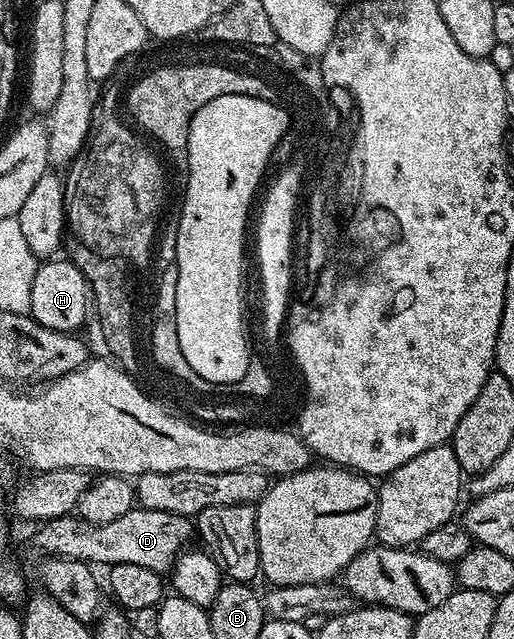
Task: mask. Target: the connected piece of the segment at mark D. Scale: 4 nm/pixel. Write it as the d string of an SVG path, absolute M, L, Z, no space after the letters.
M134 508L118 520L110 520L110 524L90 524L78 516L64 514L60 518L49 518L39 529L32 542L41 550L41 555L73 558L103 568L142 564L142 568L150 568L161 576L171 571L189 545L187 542L194 538L194 522L189 515L143 508Z

